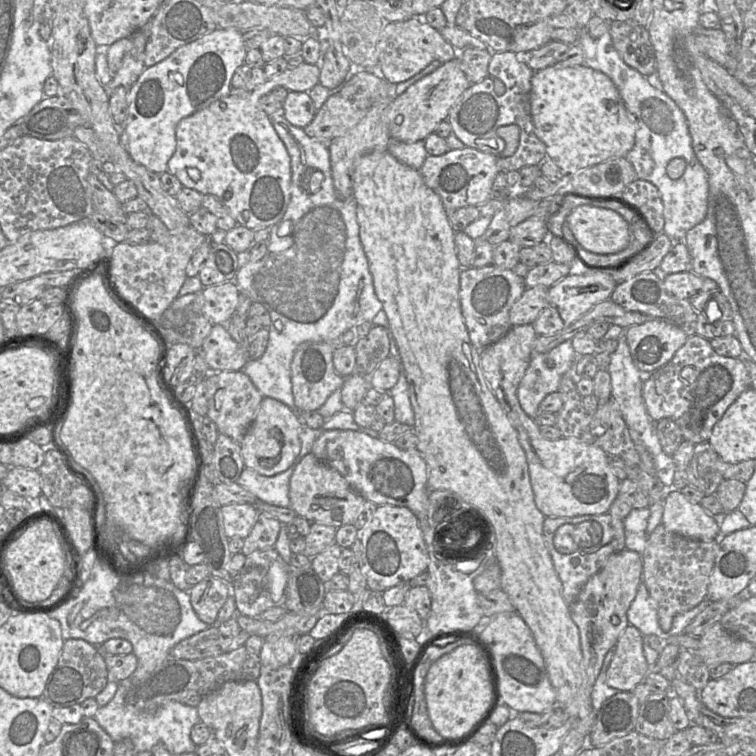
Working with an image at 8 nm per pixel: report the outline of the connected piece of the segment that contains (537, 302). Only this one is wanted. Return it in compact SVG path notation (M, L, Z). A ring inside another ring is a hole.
M545 286L526 288L509 312L512 326L532 324L537 319L548 304L549 288Z

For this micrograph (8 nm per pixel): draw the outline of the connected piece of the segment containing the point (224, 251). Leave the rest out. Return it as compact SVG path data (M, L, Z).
M211 243L209 255L198 274L203 287L233 281L238 271L237 254L226 244Z

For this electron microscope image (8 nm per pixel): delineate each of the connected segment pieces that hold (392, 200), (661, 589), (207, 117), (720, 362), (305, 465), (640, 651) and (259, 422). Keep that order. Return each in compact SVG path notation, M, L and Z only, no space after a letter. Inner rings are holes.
M388 151L372 153L358 158L355 162L352 174L352 186L353 197L356 201L359 238L369 262L376 296L381 301L383 310L388 317L389 326L394 335L397 349L405 370L409 398L414 411L413 429L417 436L416 450L421 454L428 466L428 489L450 492L453 499L461 500L466 504L469 504L472 506L472 509L478 510L489 520L493 528L493 533L495 533L496 536L496 557L497 563L501 568L501 589L508 595L515 611L522 617L532 632L535 643L543 657L550 683L555 690L557 704L563 708L566 714L575 718L575 727L572 729L576 729L587 736L588 739L596 720L596 711L593 709L591 702L592 686L589 685L589 681L583 669L579 629L571 618L570 606L563 598L562 583L554 569L551 555L544 541L543 523L545 516L538 510L534 502L534 494L530 483L525 452L519 443L517 431L485 381L480 366L480 351L472 344L468 336L468 331L462 315L459 295L462 267L456 253L456 232L450 225L448 212L444 207L441 197L425 184L420 171L401 163Z
M661 523L648 536L643 559L643 579L655 602L660 627L670 631L678 614L687 612L707 597L710 575L719 550L718 541L690 539L668 531Z
M303 62L269 77L265 83L253 89L247 98L224 96L183 118L176 126L176 150L168 161L168 172L176 176L183 187L219 199L237 224L253 231L270 228L281 220L290 201L291 163L283 141L274 129L270 116L260 108L259 100L275 87L283 87L291 92L309 92L319 83L319 75L318 65Z
M694 334L687 338L667 364L653 373L644 374L642 396L652 420L673 420L684 440L699 444L709 440L713 426L739 395L749 388L750 377L745 358L721 356L711 347L710 340Z
M311 452L295 467L289 483L289 507L310 523L335 528L353 524L362 511L364 497L354 490L335 469L317 459Z
M629 625L619 637L616 646L615 654L607 670L607 685L619 691L632 692L634 688L644 682L651 667L646 661L644 655L644 636L633 625Z
M263 397L254 421L240 441L244 466L261 475L273 476L287 470L301 450L302 421L299 413L285 403Z

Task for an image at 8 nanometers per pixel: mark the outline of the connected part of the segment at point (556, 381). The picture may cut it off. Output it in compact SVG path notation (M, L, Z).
M571 340L548 353L533 355L517 390L519 404L529 417L537 416L539 405L548 394L558 392L561 378L571 372L577 358Z

